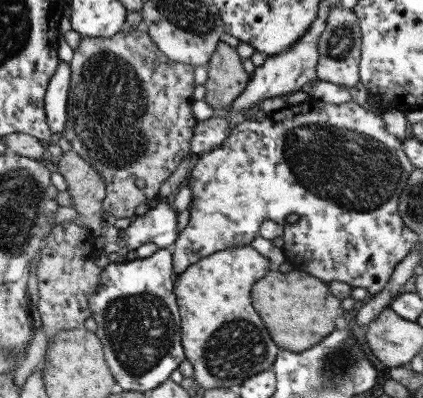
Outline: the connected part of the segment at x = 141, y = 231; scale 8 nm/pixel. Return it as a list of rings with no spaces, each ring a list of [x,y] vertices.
[[[170,199],[163,200],[144,215],[136,216],[132,222],[123,223],[119,244],[126,246],[131,256],[146,243],[157,244],[159,248],[172,248],[179,235],[176,228],[179,213]]]

